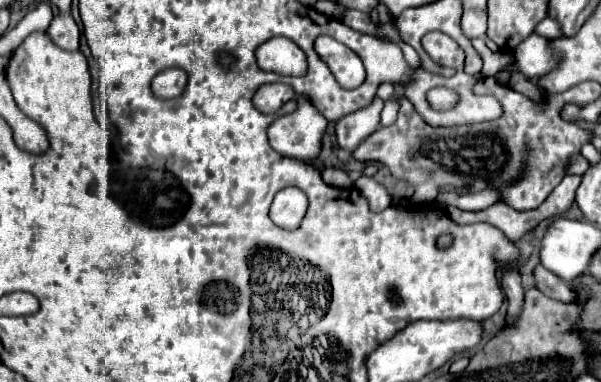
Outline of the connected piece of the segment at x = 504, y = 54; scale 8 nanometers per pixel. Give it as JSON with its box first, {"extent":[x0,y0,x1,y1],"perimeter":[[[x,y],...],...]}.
{"extent":[471,38,513,76],"perimeter":[[[473,38],[471,42],[473,42],[473,48],[481,54],[483,60],[481,74],[483,76],[495,76],[497,70],[502,70],[505,66],[511,64],[513,58],[509,56],[507,51],[498,50],[493,52],[485,46],[485,42],[481,38]]]}

